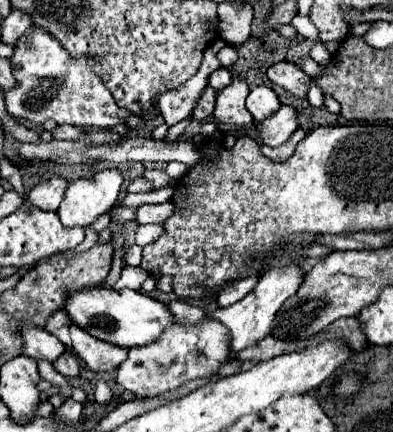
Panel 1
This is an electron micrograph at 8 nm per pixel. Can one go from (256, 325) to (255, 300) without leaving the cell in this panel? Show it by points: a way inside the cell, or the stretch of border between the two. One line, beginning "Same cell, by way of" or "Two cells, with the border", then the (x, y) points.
Same cell, by way of (249, 321)

